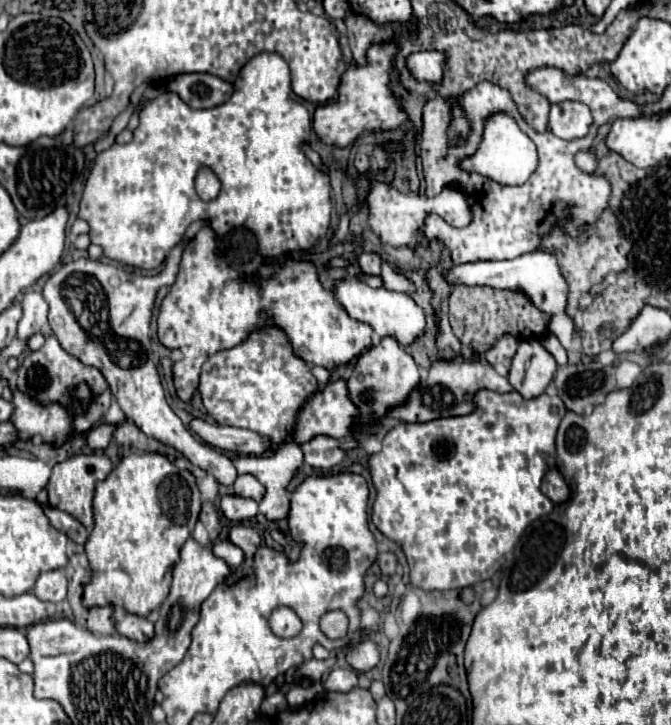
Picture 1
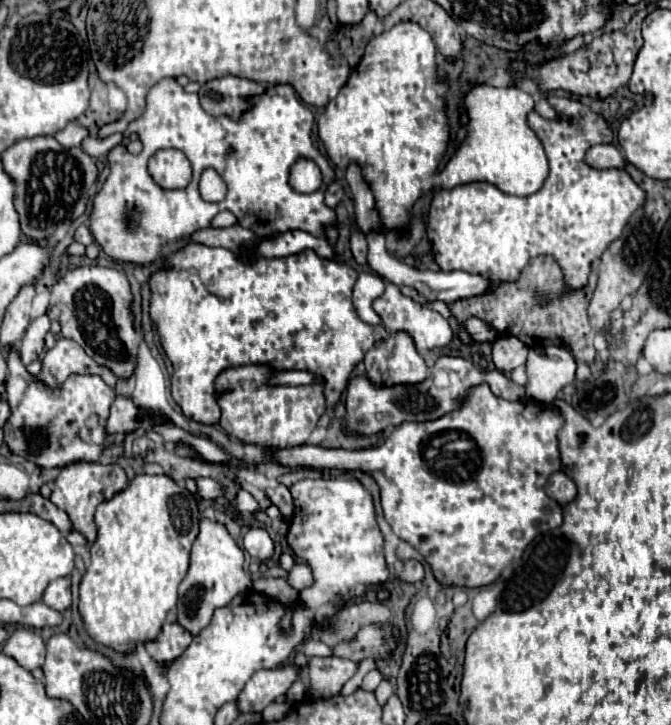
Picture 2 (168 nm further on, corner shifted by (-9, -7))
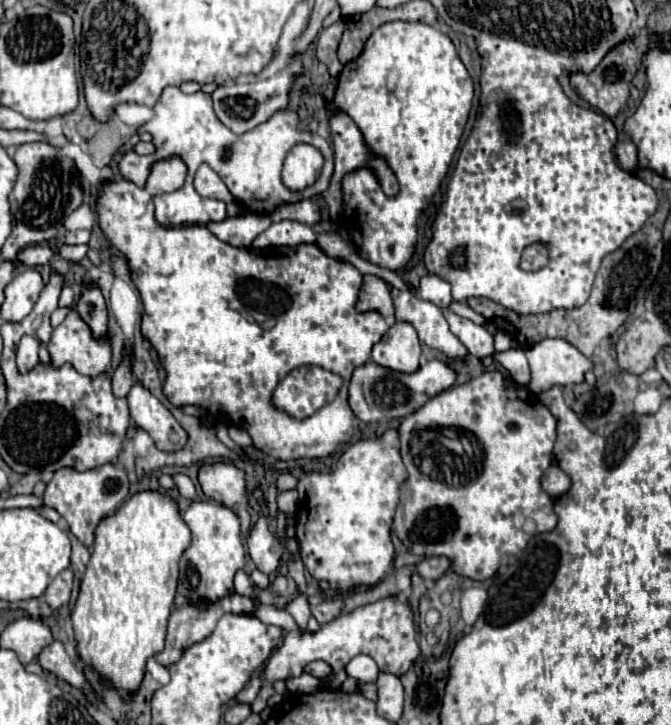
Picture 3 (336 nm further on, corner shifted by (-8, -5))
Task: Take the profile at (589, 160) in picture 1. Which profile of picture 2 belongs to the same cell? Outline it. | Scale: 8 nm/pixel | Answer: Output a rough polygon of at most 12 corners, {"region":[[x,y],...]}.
{"region":[[613,144],[593,146],[587,164],[593,168],[625,168],[627,160]]}

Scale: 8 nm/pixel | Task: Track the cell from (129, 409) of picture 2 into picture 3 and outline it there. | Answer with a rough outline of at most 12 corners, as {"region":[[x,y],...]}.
{"region":[[130,356],[112,374],[112,392],[128,396],[134,384]]}

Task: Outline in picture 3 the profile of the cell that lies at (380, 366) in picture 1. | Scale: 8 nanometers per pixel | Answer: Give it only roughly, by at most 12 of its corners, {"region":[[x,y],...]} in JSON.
{"region":[[394,322],[372,348],[372,362],[416,372],[420,342],[414,326]]}

